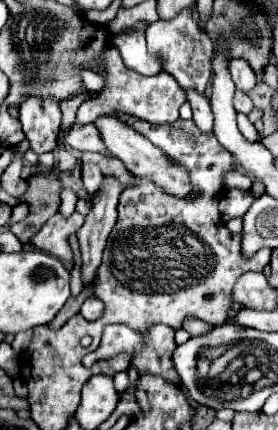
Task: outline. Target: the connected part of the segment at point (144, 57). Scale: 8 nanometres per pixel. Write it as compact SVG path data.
M136 23L134 29L114 35L112 43L120 49L120 55L122 55L126 67L130 67L132 71L142 73L142 75L156 75L156 73L160 73L160 61L156 57L148 55L142 29L144 29L144 25Z

